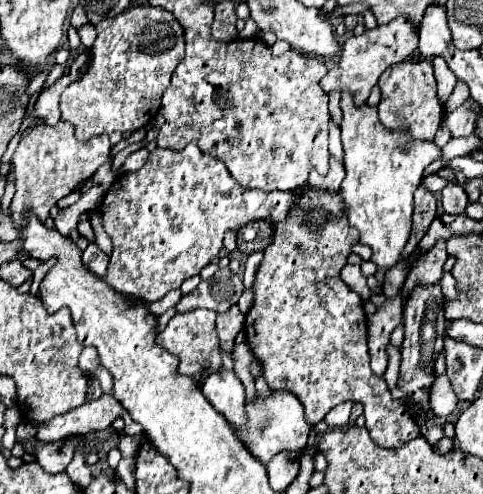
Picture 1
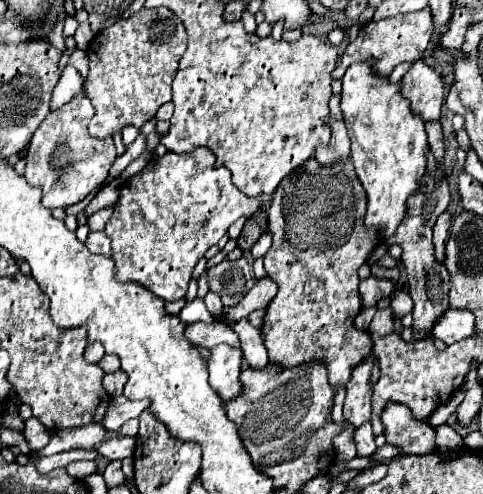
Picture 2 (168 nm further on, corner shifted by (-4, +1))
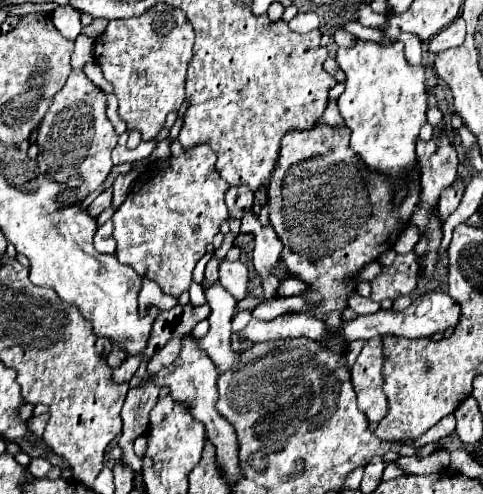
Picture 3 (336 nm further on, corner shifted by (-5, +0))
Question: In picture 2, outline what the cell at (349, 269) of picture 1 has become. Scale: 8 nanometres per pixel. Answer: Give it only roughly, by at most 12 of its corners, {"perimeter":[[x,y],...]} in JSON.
{"perimeter":[[361,280],[361,304],[375,306],[397,290],[393,280]]}

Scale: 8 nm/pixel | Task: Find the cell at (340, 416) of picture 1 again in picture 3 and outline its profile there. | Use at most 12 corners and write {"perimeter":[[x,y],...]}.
{"perimeter":[[382,341],[364,343],[350,371],[358,407],[374,423],[388,411]]}

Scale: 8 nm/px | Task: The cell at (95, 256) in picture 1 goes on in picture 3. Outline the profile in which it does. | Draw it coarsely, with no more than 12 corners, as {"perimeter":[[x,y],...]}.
{"perimeter":[[110,221],[96,231],[94,247],[98,253],[115,254]]}

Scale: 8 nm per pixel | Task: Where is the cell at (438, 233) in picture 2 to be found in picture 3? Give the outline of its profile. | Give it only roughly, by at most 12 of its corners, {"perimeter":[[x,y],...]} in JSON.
{"perimeter":[[460,179],[440,195],[440,219],[458,209],[464,185]]}

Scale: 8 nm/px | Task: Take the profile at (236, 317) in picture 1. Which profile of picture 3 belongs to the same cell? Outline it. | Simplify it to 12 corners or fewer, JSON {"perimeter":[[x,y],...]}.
{"perimeter":[[218,259],[208,261],[204,271],[204,289],[218,283]]}

